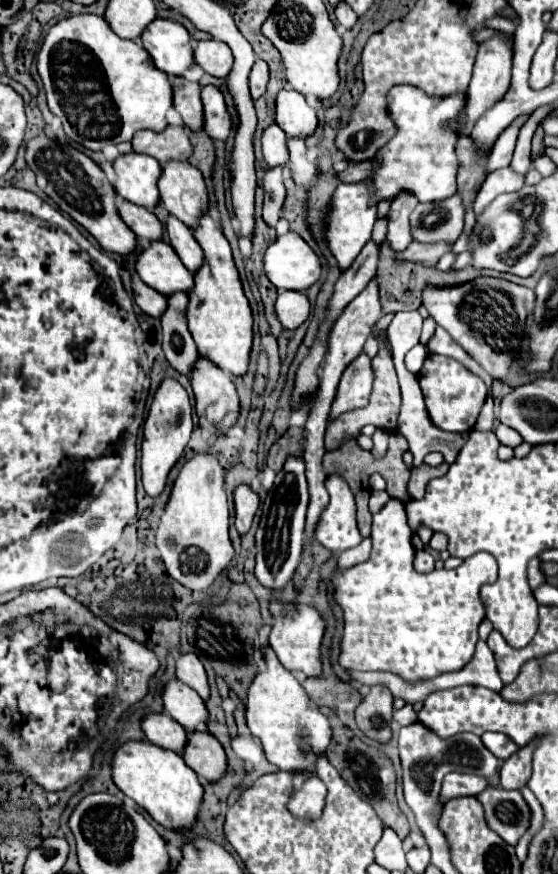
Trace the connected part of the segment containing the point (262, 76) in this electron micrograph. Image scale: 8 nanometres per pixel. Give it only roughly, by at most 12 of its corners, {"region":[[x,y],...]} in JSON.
{"region":[[256,61],[250,71],[250,93],[258,99],[266,93],[270,67]]}

